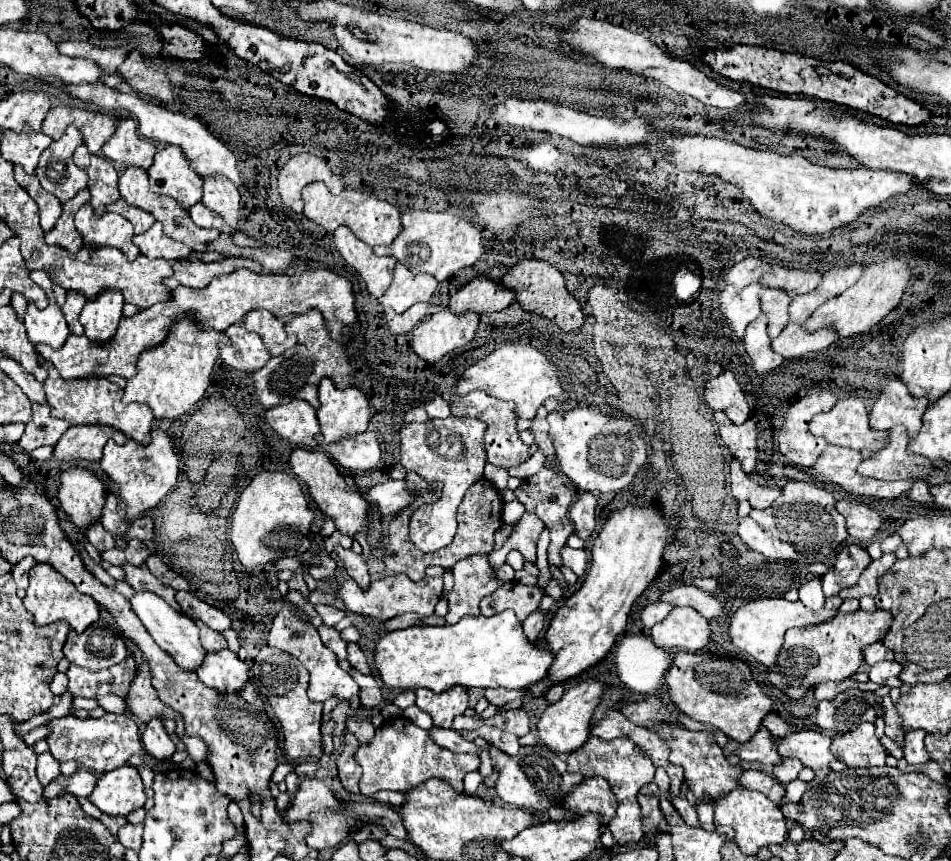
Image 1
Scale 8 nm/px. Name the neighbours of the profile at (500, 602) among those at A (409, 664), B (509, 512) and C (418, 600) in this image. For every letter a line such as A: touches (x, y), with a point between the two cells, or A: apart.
A: touches (504, 611)
B: apart
C: apart

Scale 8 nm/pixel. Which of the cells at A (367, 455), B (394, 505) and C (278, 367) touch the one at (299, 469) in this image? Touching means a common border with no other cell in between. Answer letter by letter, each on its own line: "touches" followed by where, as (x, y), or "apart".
A: touches (329, 457)
B: touches (366, 498)
C: apart

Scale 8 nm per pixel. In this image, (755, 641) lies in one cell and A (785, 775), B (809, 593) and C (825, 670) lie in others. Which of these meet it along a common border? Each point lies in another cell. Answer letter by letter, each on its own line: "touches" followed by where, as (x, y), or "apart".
A: apart
B: touches (809, 607)
C: touches (798, 626)

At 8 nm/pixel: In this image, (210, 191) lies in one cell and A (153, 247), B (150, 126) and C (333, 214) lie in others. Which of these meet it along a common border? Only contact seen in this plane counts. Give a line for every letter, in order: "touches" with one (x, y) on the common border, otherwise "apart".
A: apart
B: touches (225, 177)
C: apart

